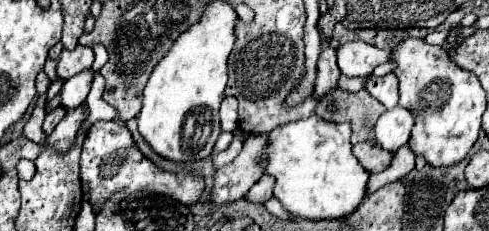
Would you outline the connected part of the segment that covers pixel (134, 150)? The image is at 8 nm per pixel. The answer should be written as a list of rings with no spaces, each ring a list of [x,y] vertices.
[[[96,121],[90,127],[90,133],[82,145],[82,157],[80,157],[80,177],[82,183],[88,185],[88,201],[94,211],[98,211],[110,195],[126,191],[152,191],[160,195],[168,195],[174,201],[180,201],[188,207],[196,205],[200,201],[200,195],[206,189],[206,179],[200,173],[188,173],[180,177],[178,173],[168,173],[154,165],[148,157],[142,155],[142,151],[136,147],[132,133],[128,127],[120,121]]]

